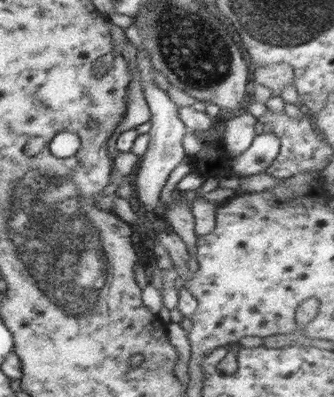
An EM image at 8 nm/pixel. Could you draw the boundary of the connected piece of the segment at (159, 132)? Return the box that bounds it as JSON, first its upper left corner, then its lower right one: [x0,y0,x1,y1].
[134,48,188,217]

